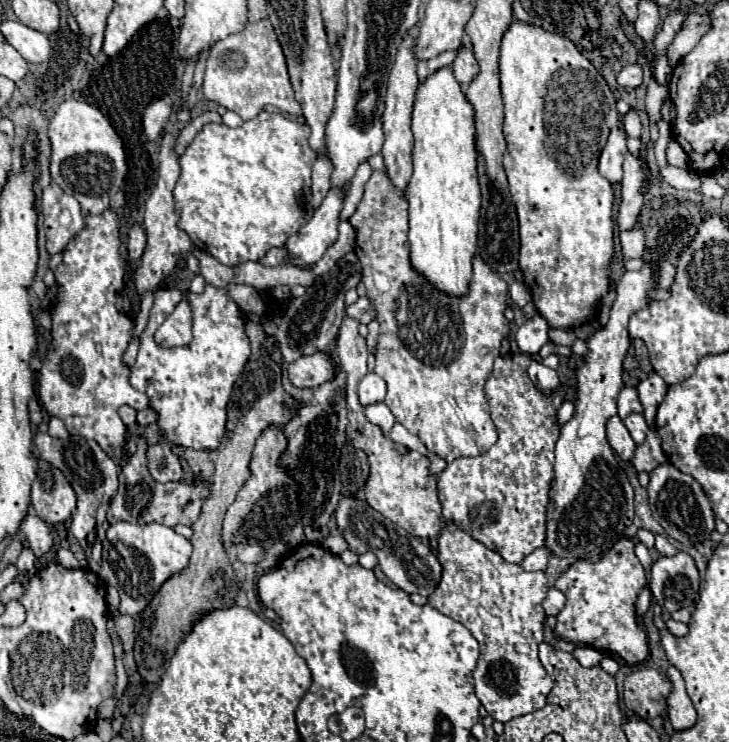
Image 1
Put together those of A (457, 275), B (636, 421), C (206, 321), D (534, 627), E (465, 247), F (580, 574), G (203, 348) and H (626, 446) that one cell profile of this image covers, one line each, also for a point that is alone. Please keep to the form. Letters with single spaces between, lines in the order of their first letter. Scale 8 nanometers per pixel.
A E
B
C G
D
F
H

